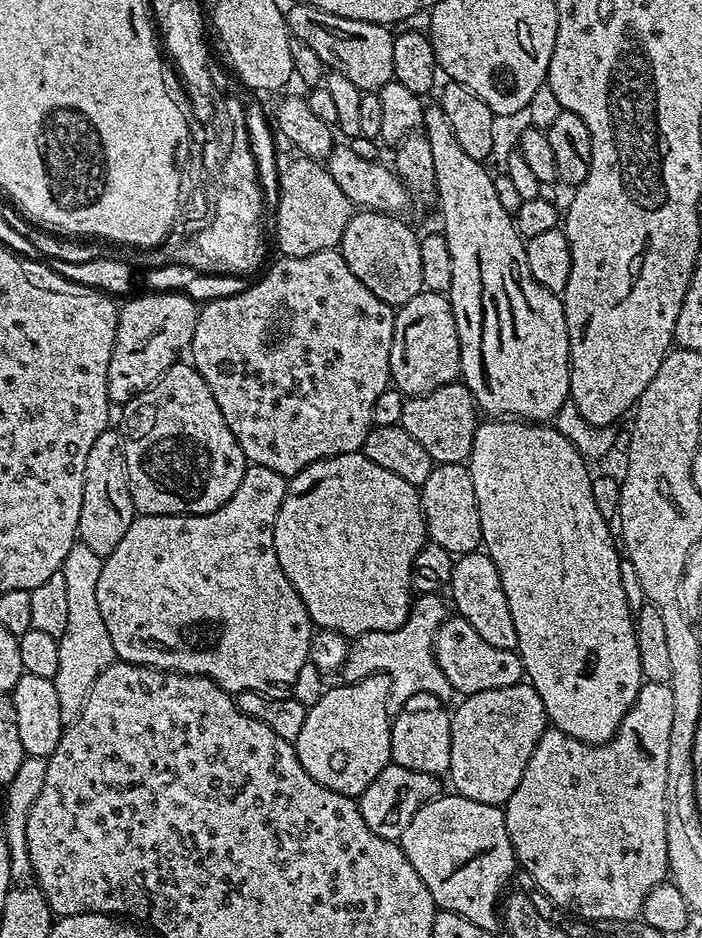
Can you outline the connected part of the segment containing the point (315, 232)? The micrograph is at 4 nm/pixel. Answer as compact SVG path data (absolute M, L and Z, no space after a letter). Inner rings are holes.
M296 158L288 165L286 163L279 169L280 174L280 200L274 209L276 215L276 244L280 247L279 255L287 258L289 256L309 256L319 252L331 252L339 249L340 239L346 230L346 222L354 215L354 206L346 194L342 194L338 182L330 178L327 167L321 161L311 158Z

